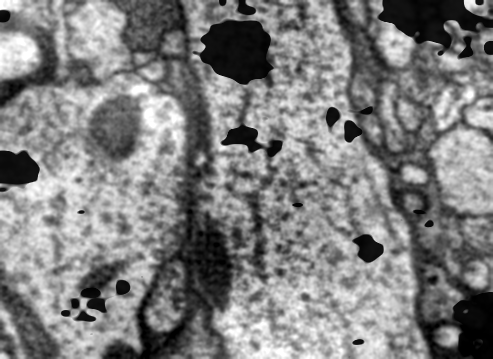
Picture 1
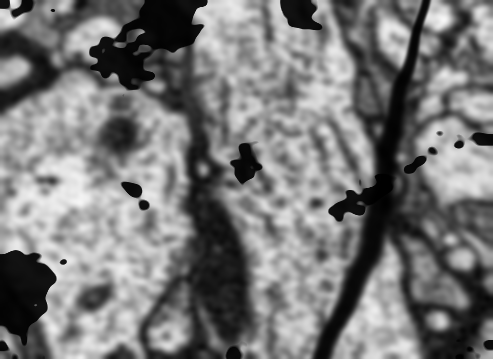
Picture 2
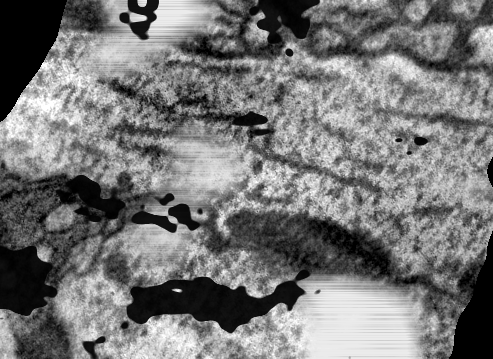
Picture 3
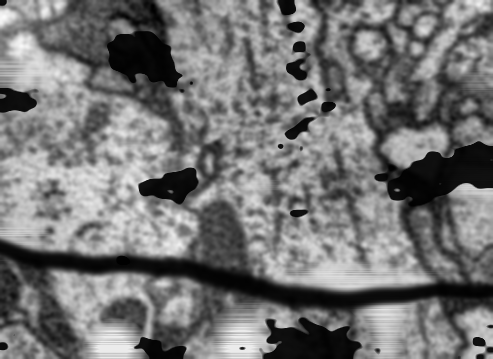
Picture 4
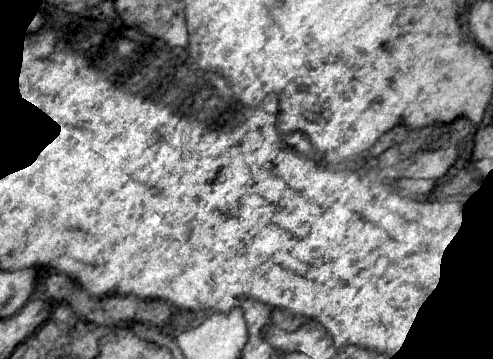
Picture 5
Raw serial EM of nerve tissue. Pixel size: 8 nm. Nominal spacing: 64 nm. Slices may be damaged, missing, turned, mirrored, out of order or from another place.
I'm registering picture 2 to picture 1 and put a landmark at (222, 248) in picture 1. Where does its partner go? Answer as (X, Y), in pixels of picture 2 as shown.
(236, 265)

